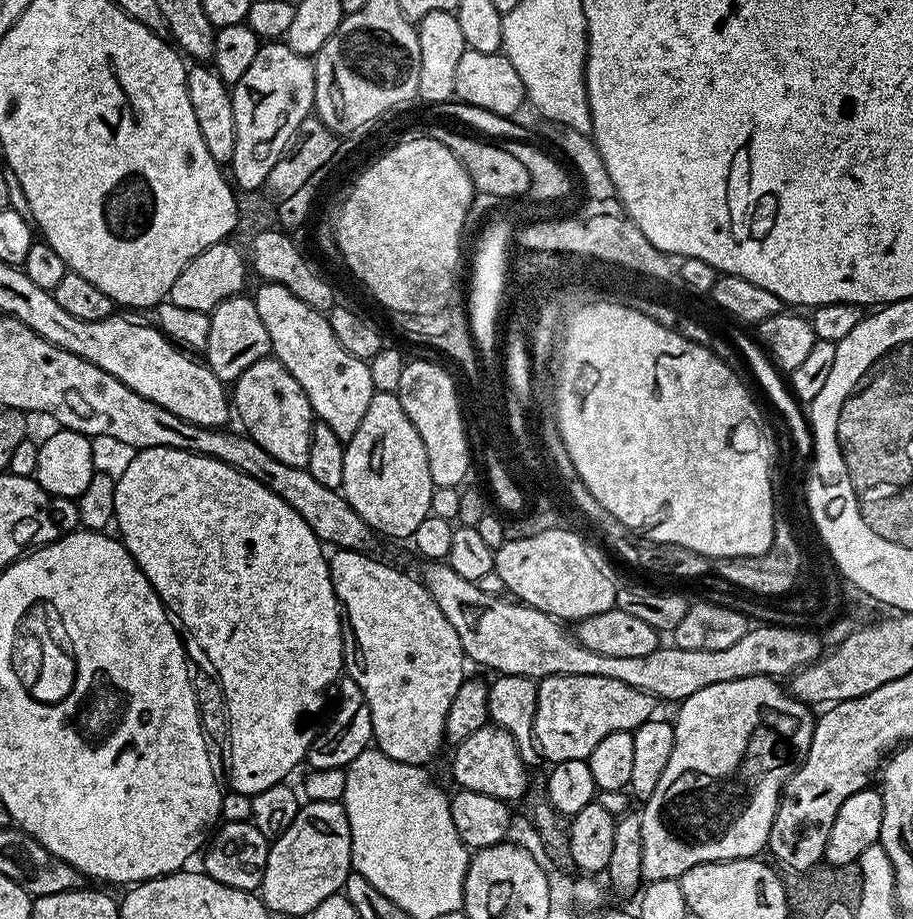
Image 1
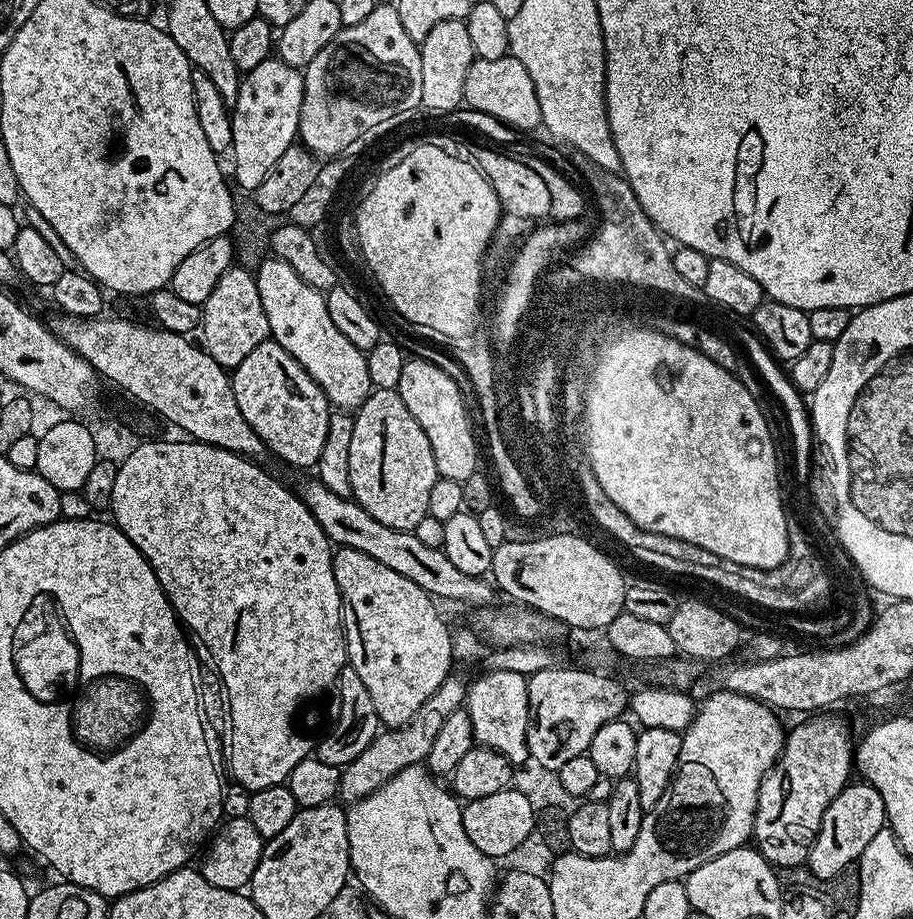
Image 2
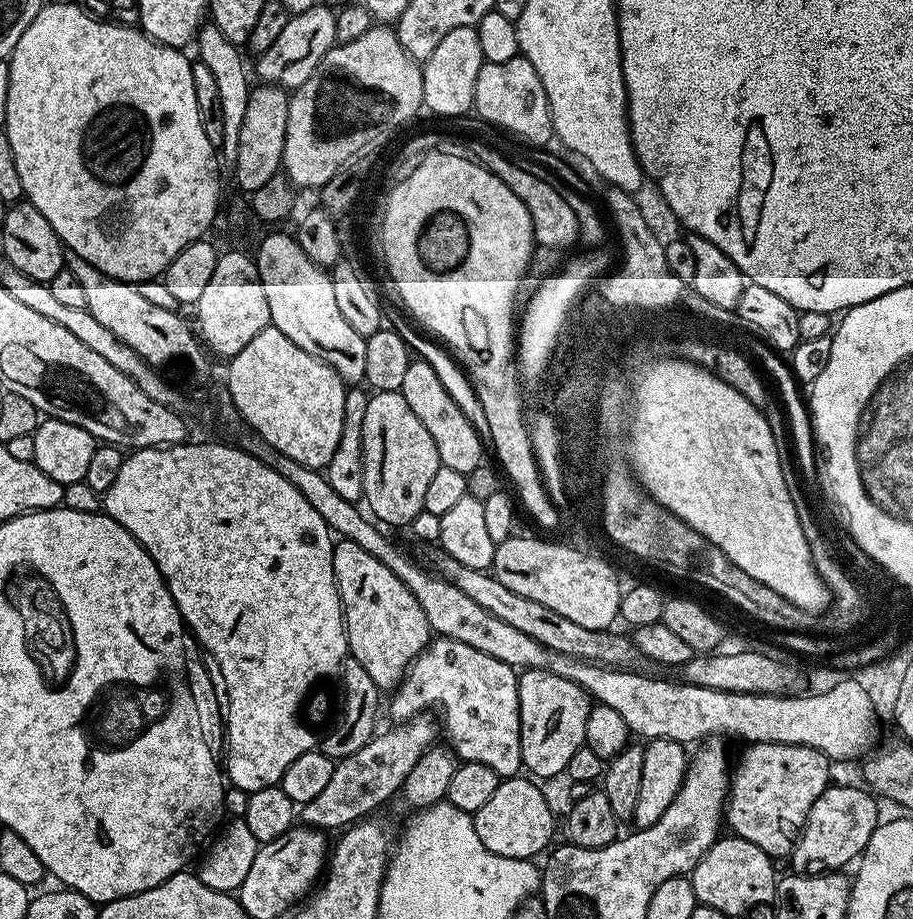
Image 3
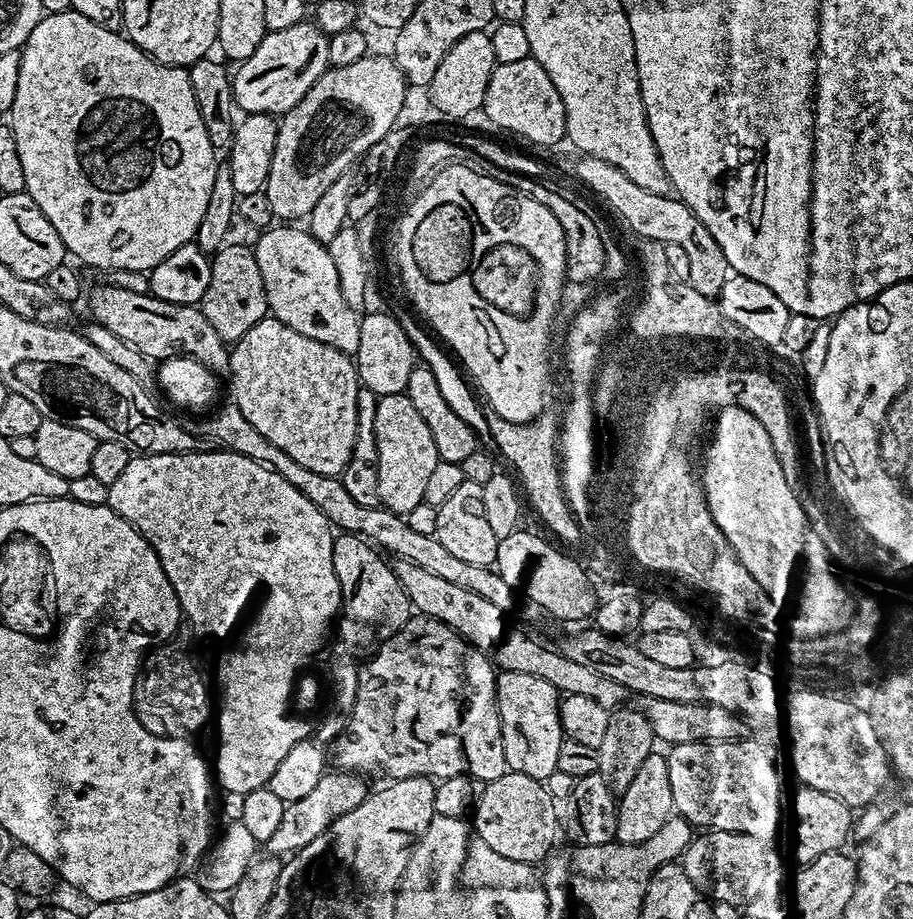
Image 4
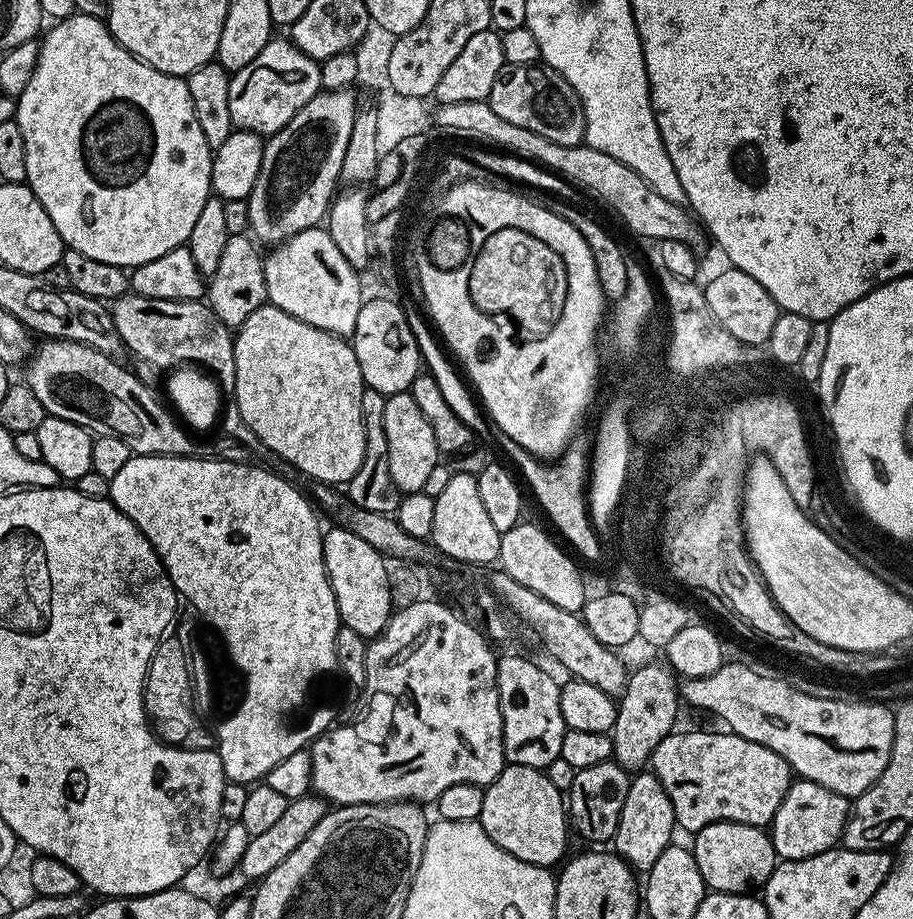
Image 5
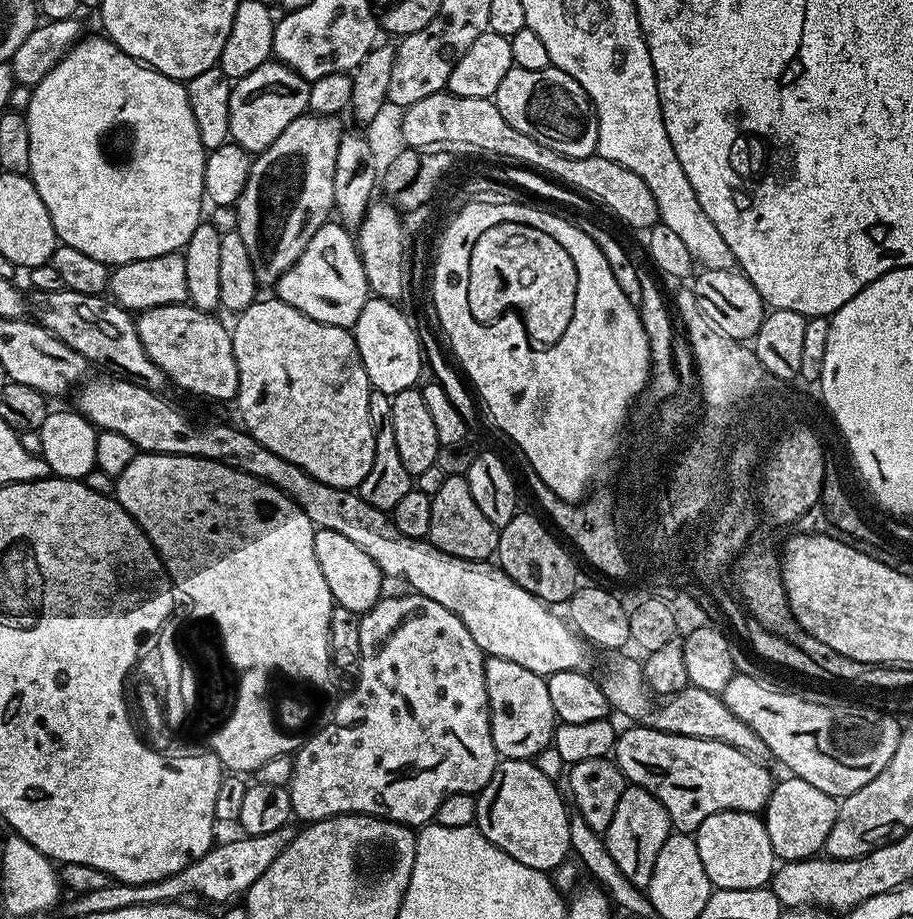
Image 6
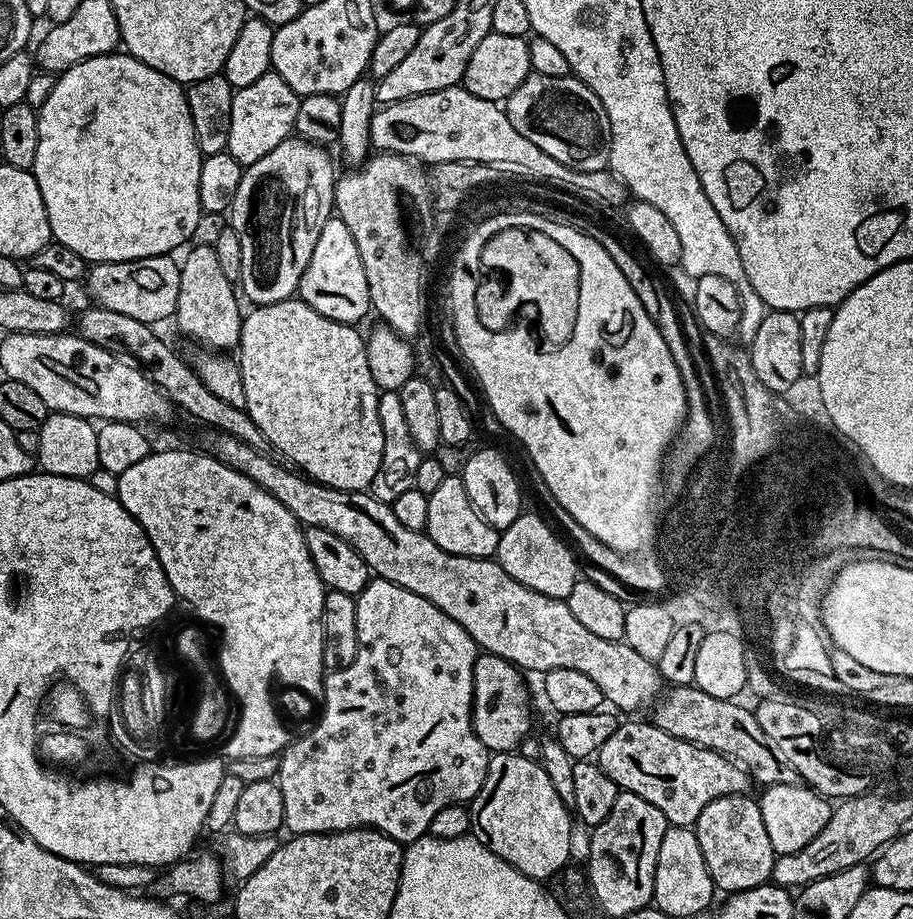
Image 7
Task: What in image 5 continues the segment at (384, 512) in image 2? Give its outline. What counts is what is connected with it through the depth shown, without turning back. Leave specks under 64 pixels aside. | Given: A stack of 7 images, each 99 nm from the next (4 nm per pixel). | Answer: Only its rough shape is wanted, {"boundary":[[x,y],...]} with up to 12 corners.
{"boundary":[[411,391],[385,399],[382,426],[394,486],[423,492],[441,463]]}

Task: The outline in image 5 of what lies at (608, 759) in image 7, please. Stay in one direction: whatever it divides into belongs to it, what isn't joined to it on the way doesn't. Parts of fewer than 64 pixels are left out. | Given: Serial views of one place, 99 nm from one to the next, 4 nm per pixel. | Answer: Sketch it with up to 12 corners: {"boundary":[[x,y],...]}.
{"boundary":[[673,731],[650,770],[689,834],[771,825],[794,783],[730,731]]}

